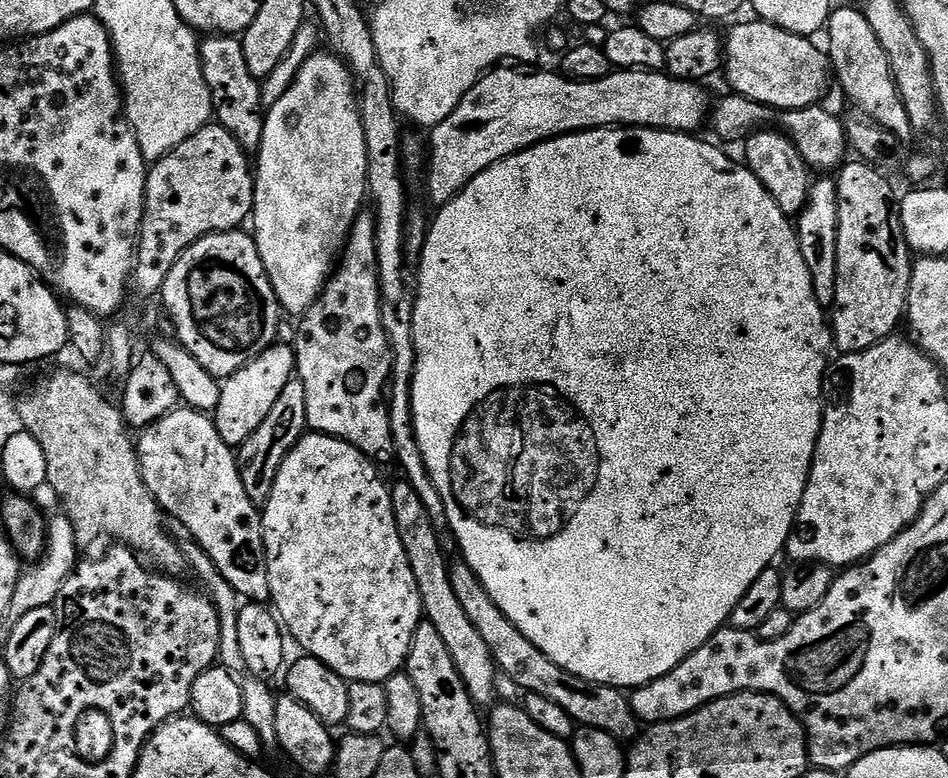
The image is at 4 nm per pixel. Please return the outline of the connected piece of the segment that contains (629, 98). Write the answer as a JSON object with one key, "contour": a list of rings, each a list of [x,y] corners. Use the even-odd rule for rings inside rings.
{"contour":[[[500,66],[495,70],[489,71],[480,77],[472,89],[469,90],[462,98],[462,102],[454,110],[454,114],[450,114],[450,118],[446,118],[437,128],[431,129],[432,149],[428,152],[428,196],[436,203],[436,206],[443,206],[450,203],[458,193],[460,193],[468,183],[471,182],[478,174],[482,174],[482,170],[486,170],[490,166],[494,166],[494,162],[498,162],[507,156],[518,154],[522,150],[526,150],[529,144],[541,144],[547,140],[552,140],[556,136],[567,136],[570,132],[586,132],[589,128],[611,128],[613,126],[627,126],[629,128],[659,128],[661,132],[687,132],[695,133],[695,128],[705,127],[706,121],[710,116],[710,99],[703,92],[699,83],[690,80],[675,80],[673,76],[665,74],[663,71],[658,72],[626,72],[623,70],[613,70],[600,80],[566,80],[563,76],[552,72],[532,72],[529,76],[523,76],[520,72],[515,72],[515,67]]]}

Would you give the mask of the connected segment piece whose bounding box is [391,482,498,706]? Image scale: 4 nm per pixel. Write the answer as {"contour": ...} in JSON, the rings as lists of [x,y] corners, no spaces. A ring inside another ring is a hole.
{"contour":[[[400,482],[397,488],[393,487],[391,494],[392,509],[394,510],[394,518],[398,526],[398,538],[402,538],[402,546],[406,550],[406,558],[410,562],[410,570],[414,570],[414,582],[418,586],[420,607],[423,615],[426,617],[427,623],[432,624],[434,630],[438,630],[438,635],[442,637],[442,642],[446,642],[446,650],[450,650],[450,658],[454,658],[454,666],[458,670],[466,690],[472,695],[473,702],[478,706],[484,706],[484,704],[488,703],[488,705],[491,705],[497,699],[495,696],[498,669],[496,663],[492,661],[492,655],[486,646],[486,642],[482,642],[482,634],[478,634],[478,630],[474,630],[470,618],[466,618],[466,613],[462,611],[462,605],[459,604],[458,598],[450,586],[450,576],[448,574],[450,564],[449,561],[444,561],[444,552],[440,549],[440,544],[442,544],[441,537],[434,534],[434,526],[426,514],[426,506],[422,506],[422,498],[418,498],[418,494],[407,482]]]}

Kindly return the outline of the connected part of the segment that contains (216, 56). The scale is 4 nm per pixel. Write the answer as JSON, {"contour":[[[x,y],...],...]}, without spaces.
{"contour":[[[208,34],[200,40],[200,65],[210,90],[212,115],[215,121],[229,130],[244,151],[259,151],[262,130],[266,123],[266,105],[260,101],[261,81],[250,74],[246,66],[243,43],[232,34]]]}

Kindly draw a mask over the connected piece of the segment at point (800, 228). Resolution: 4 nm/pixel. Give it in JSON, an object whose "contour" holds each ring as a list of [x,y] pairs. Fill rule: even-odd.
{"contour":[[[816,179],[811,181],[806,206],[795,217],[794,223],[798,250],[802,250],[806,270],[810,270],[814,298],[818,298],[821,306],[831,306],[836,297],[836,275],[838,274],[838,194],[835,179]]]}

